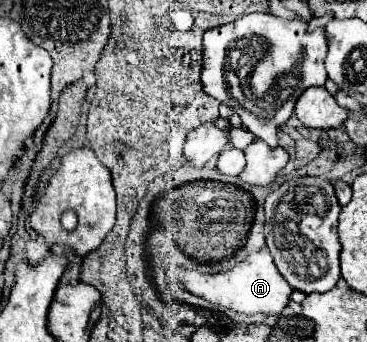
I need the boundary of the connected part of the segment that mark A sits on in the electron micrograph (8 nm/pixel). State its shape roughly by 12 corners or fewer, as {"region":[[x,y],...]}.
{"region":[[269,252],[203,274],[171,264],[183,288],[237,314],[281,314],[291,286]]}

